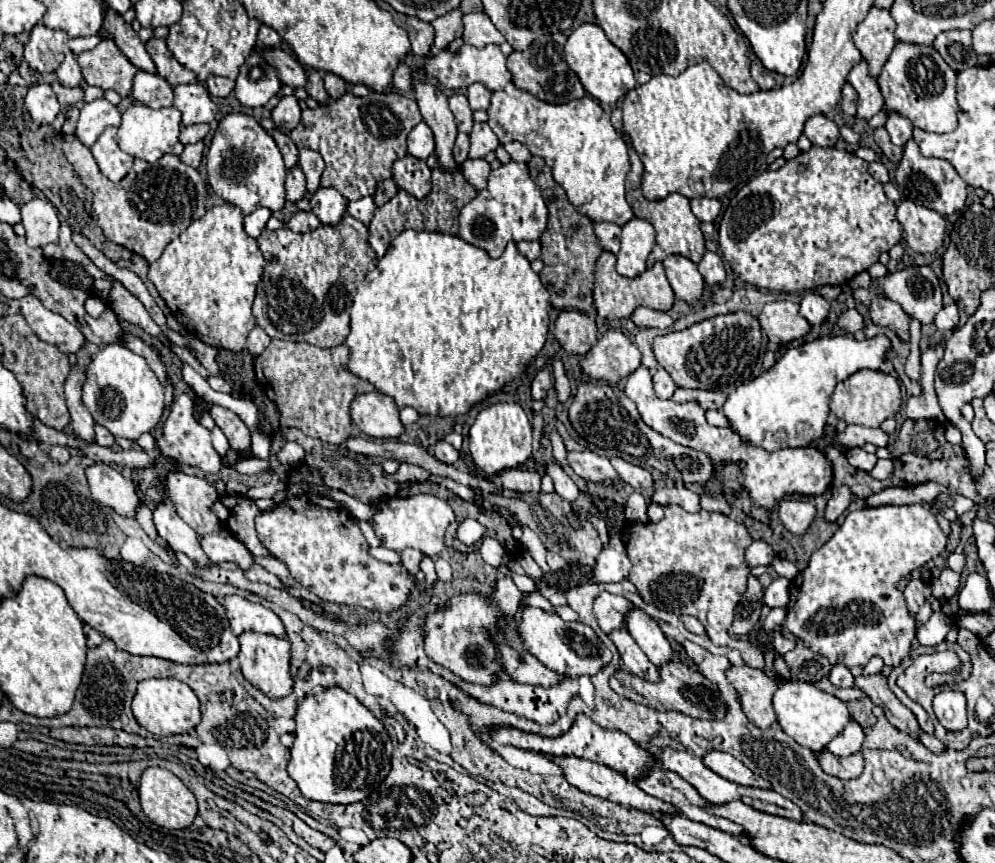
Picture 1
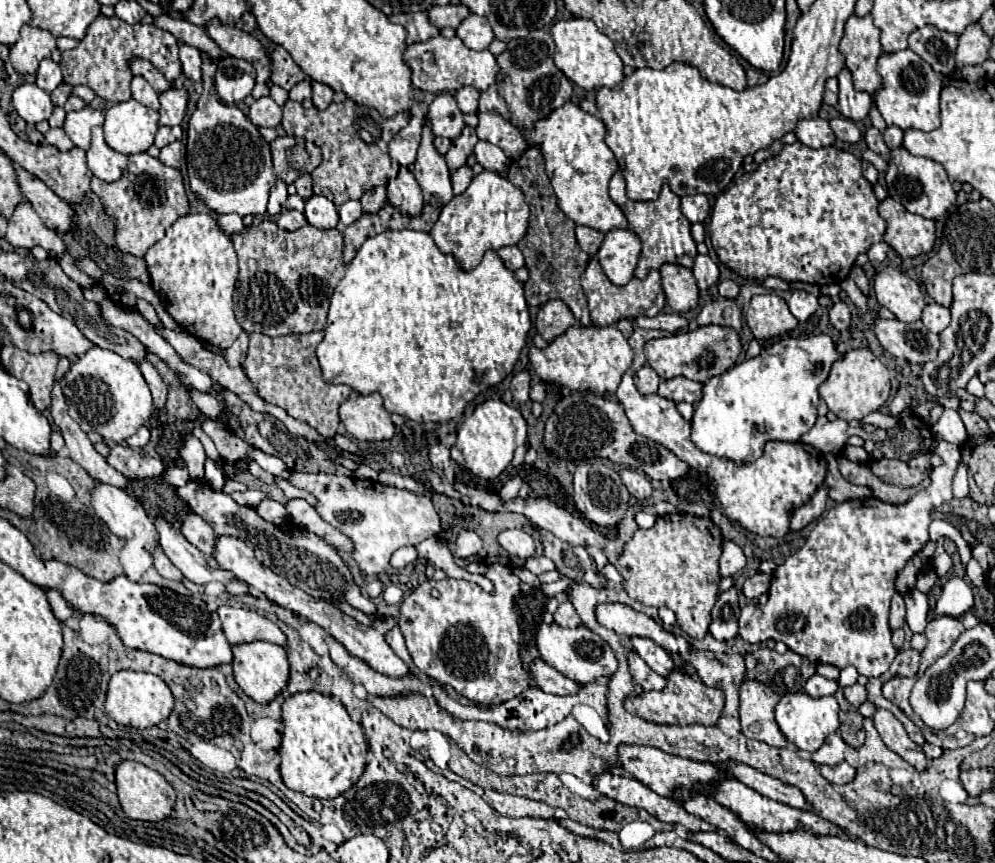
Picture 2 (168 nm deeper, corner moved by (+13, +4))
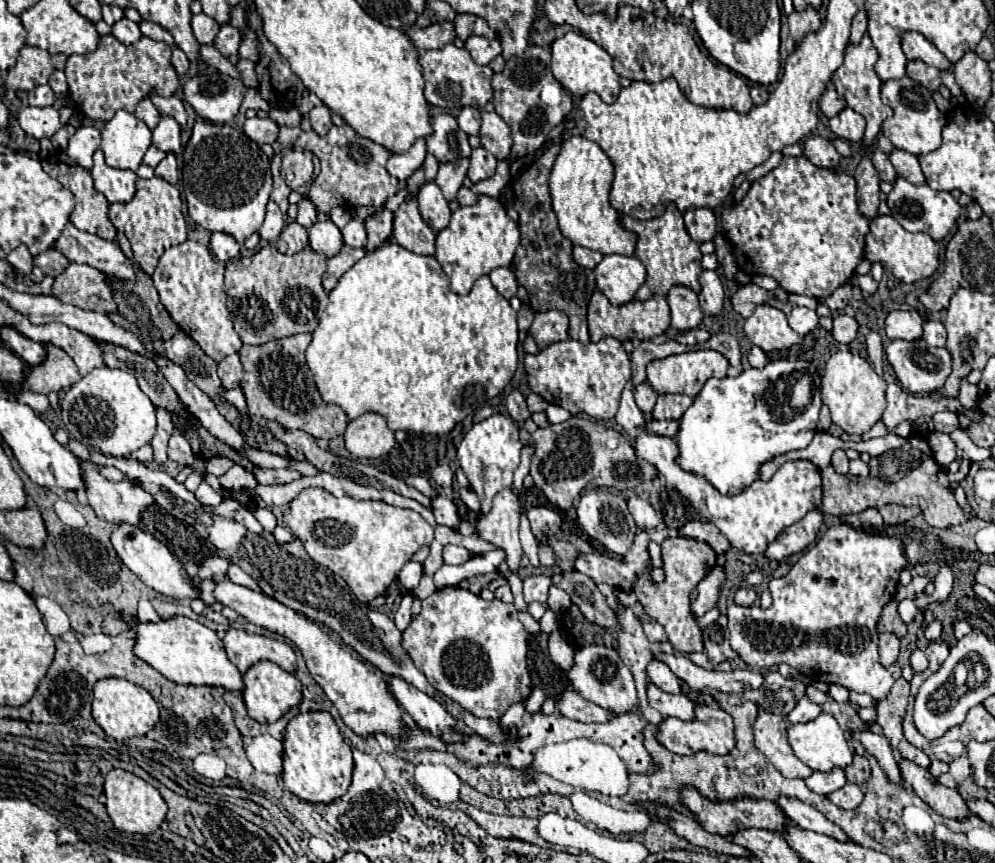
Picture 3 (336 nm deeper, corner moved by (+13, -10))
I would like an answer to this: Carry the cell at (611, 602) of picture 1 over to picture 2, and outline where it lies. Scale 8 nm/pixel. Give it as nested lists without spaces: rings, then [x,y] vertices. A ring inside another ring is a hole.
[[[599,604],[597,606],[597,620],[605,628],[615,630],[621,636],[629,636],[629,634],[631,636],[645,636],[645,638],[657,642],[659,646],[663,646],[667,652],[679,654],[685,660],[691,654],[691,644],[685,638],[667,632],[653,618],[649,618],[649,616],[645,616],[641,612],[635,612],[629,606],[623,606],[623,604]]]

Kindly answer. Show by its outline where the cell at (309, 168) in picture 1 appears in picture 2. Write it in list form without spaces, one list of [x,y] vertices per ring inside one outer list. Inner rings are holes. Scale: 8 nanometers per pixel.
[[[301,174],[301,178],[295,180],[295,188],[297,188],[297,194],[299,194],[303,200],[309,200],[309,198],[313,196],[311,176],[309,176],[309,174]]]

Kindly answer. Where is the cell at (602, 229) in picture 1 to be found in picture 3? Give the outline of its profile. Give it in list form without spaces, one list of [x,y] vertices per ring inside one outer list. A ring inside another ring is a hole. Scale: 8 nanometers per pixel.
[[[575,246],[573,248],[573,258],[579,266],[585,266],[585,268],[595,268],[603,254],[601,252],[595,252],[595,250],[589,250],[589,248],[583,248],[583,246]]]

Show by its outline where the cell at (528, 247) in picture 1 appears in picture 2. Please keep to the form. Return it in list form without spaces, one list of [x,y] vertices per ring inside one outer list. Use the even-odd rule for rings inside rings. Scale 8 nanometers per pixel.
[[[505,246],[501,250],[497,250],[497,256],[503,260],[503,264],[509,268],[509,270],[519,270],[523,268],[523,254],[517,246]]]

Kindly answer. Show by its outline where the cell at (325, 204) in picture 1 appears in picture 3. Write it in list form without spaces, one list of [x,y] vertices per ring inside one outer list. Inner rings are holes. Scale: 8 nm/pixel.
[[[325,220],[325,222],[315,222],[311,228],[307,228],[309,234],[309,244],[315,252],[323,252],[329,258],[335,256],[341,246],[343,246],[343,238],[339,228],[333,224],[333,220]]]

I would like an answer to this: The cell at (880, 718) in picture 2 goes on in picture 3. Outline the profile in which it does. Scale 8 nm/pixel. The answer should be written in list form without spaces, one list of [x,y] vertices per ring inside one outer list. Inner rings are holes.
[[[899,758],[897,764],[903,782],[909,784],[915,790],[915,794],[923,802],[927,802],[935,812],[939,812],[945,818],[957,818],[957,820],[963,820],[971,814],[961,794],[957,790],[939,784],[937,778],[933,778],[927,768],[915,766],[915,762],[907,762],[905,758]]]

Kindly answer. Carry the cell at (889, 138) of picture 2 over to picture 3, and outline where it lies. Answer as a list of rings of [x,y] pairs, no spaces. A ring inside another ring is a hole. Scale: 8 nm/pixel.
[[[895,148],[889,154],[889,160],[891,160],[891,164],[893,164],[893,168],[897,170],[899,176],[907,178],[913,184],[923,184],[925,182],[925,176],[921,172],[921,166],[917,162],[917,156],[913,156],[913,154],[905,152],[905,150],[897,150]]]

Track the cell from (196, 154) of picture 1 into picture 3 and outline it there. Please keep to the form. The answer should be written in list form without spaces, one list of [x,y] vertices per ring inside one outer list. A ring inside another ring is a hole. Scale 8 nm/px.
[[[167,154],[159,166],[155,168],[155,176],[161,176],[163,180],[167,180],[169,184],[177,184],[177,178],[179,178],[179,168],[177,168],[177,162],[175,162],[175,154]]]

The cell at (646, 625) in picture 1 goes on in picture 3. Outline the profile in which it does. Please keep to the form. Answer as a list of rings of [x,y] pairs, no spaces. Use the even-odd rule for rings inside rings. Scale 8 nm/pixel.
[[[651,660],[649,662],[649,666],[647,666],[647,676],[649,676],[649,680],[655,684],[655,686],[659,686],[661,690],[665,690],[665,692],[681,692],[681,688],[679,688],[679,678],[671,672],[671,670],[667,670],[667,664],[663,664],[661,660]]]

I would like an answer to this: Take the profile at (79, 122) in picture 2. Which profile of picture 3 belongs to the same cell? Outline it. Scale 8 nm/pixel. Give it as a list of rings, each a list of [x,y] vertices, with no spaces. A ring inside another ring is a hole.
[[[81,126],[69,138],[67,156],[79,166],[89,170],[93,166],[93,152],[99,148],[99,142],[101,142],[101,132],[95,126]]]

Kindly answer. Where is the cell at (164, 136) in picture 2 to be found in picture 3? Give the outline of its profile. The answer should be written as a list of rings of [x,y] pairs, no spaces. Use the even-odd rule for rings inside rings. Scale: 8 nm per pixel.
[[[151,146],[149,150],[147,150],[147,154],[145,154],[145,158],[143,158],[143,164],[149,164],[149,166],[157,166],[163,158],[165,158],[167,154],[165,152],[161,152],[159,148],[155,148],[155,146]]]

